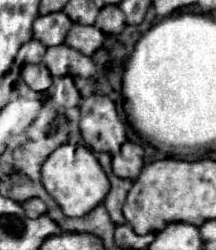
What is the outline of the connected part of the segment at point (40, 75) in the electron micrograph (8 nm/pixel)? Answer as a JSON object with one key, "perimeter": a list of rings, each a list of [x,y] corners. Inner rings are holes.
{"perimeter":[[[25,64],[21,70],[21,76],[31,90],[41,92],[51,86],[51,74],[45,64]]]}

